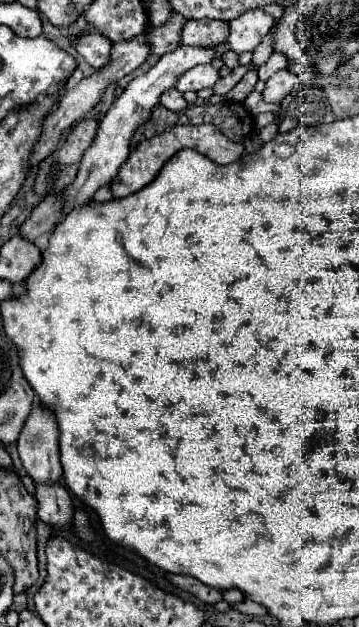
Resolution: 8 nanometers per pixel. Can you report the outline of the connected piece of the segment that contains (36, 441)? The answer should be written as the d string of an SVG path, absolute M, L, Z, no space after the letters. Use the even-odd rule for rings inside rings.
M34 404L16 446L26 474L36 484L54 484L62 478L58 428L52 412Z

